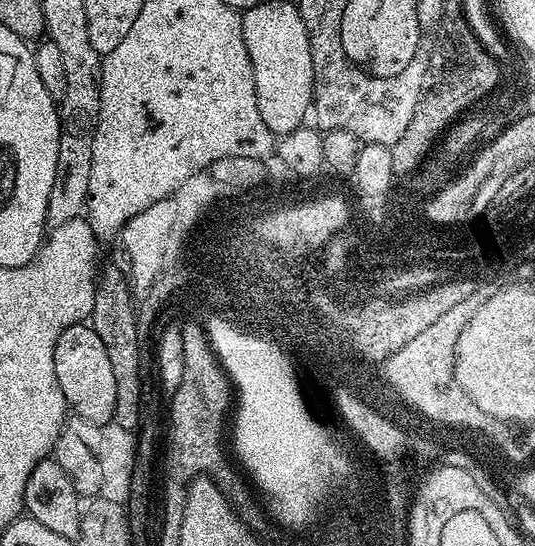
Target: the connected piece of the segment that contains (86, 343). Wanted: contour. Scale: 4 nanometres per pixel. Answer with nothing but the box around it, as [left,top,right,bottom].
[54,322,118,425]

